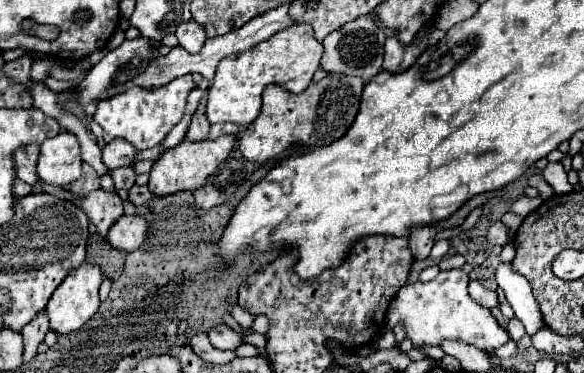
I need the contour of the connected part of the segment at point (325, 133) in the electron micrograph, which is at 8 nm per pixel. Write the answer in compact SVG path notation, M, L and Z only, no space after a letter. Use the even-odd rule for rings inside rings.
M328 74L320 82L312 82L304 92L292 94L280 84L272 84L262 92L262 112L248 124L240 136L240 152L250 162L266 162L282 156L294 144L326 146L342 138L358 114L364 80L344 74Z

